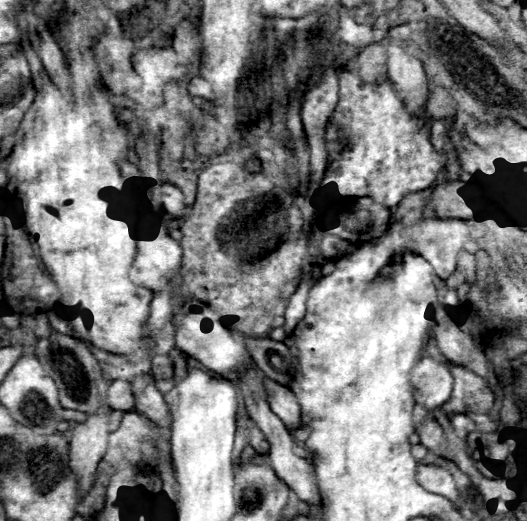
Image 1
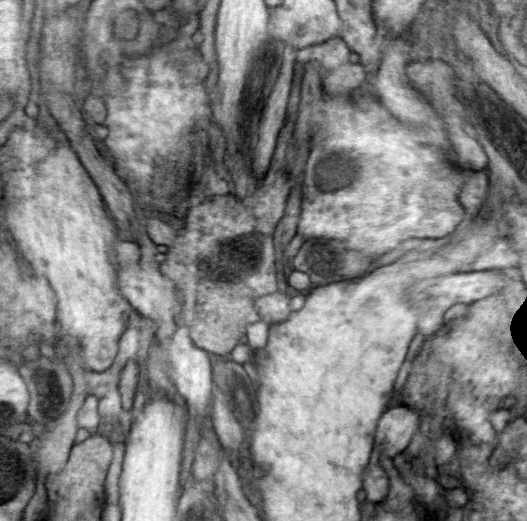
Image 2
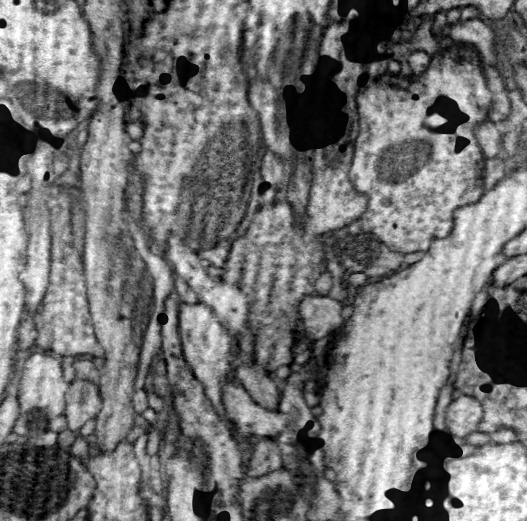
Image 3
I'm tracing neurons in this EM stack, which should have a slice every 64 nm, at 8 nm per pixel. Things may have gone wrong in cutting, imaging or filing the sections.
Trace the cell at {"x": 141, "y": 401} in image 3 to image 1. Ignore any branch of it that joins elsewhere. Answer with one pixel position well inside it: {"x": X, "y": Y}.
{"x": 151, "y": 401}

